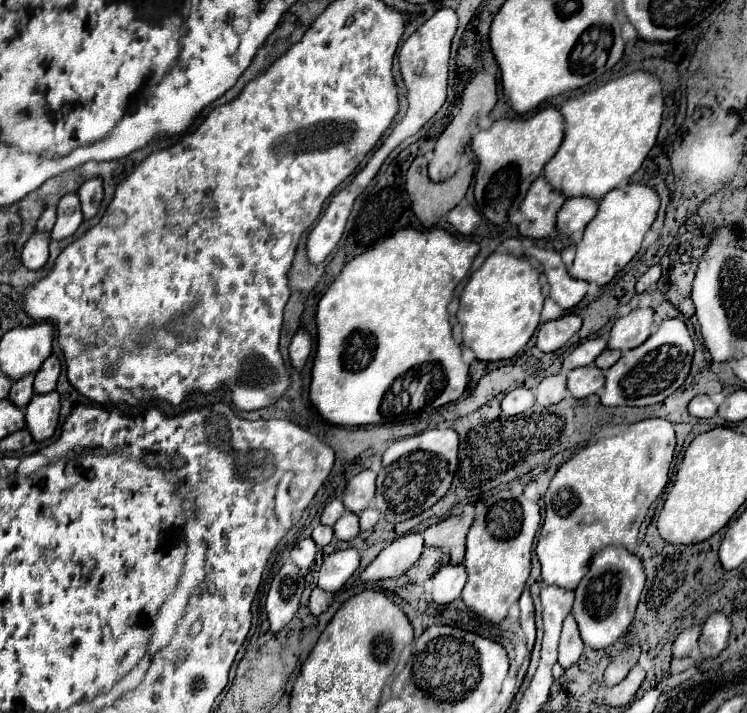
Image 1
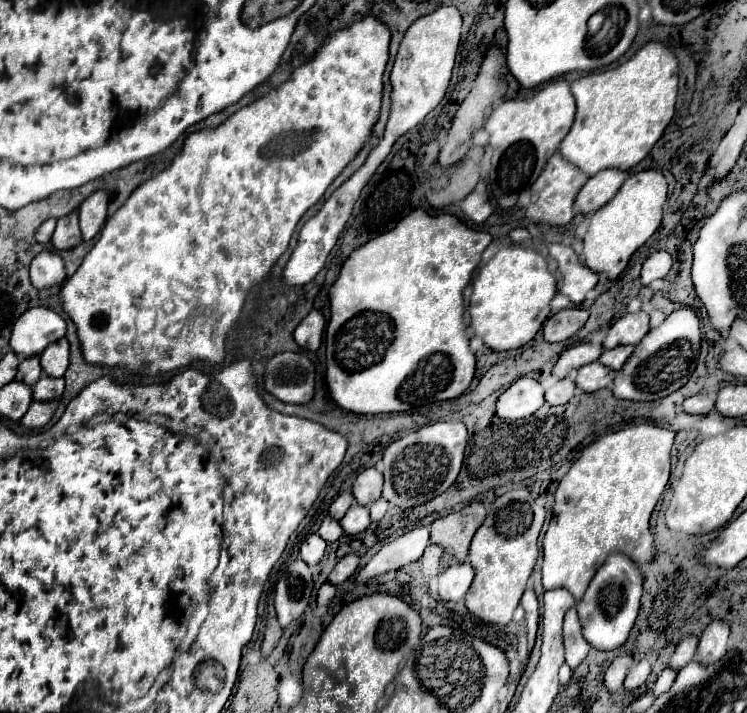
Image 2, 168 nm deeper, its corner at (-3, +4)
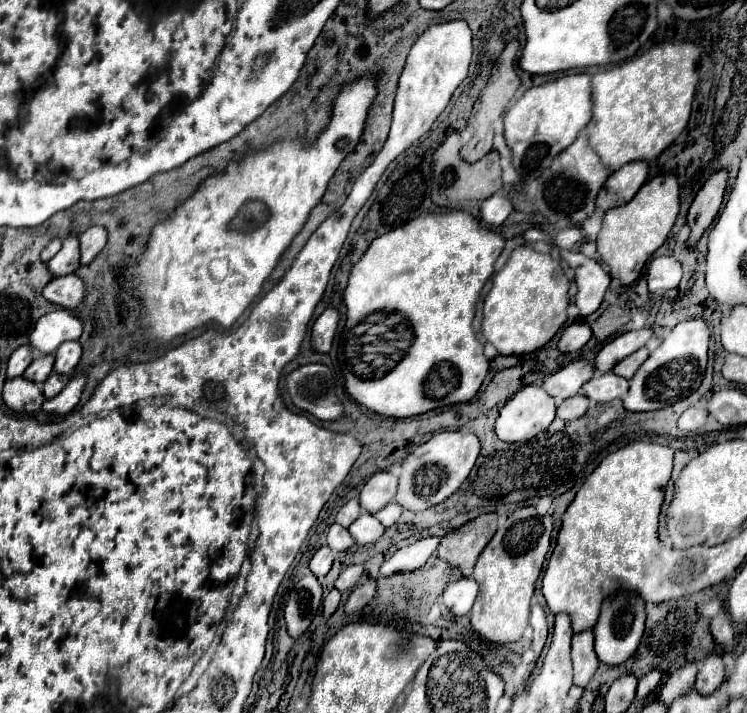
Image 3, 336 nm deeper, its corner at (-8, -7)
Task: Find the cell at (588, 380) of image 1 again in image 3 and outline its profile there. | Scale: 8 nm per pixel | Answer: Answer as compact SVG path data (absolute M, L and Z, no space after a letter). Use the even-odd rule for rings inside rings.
M597 373L593 375L591 381L583 385L583 395L597 401L597 403L607 403L613 399L625 399L629 391L629 381L615 375L615 373Z

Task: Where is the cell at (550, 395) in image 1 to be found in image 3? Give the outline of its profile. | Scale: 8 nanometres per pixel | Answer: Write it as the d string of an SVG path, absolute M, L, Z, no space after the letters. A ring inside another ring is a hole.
M575 395L575 397L559 403L557 417L561 417L563 421L573 421L573 419L583 417L587 413L587 409L589 409L589 399L585 395Z

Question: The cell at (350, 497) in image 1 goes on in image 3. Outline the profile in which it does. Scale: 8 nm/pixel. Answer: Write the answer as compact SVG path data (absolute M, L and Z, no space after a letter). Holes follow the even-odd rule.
M379 471L361 489L359 503L365 511L377 513L395 497L395 493L397 493L397 477L389 471Z

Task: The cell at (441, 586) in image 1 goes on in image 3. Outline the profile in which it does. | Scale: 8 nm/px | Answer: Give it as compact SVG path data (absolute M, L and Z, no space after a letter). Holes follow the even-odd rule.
M459 579L455 583L449 583L441 595L443 603L453 615L467 615L475 603L477 597L477 581L475 579Z

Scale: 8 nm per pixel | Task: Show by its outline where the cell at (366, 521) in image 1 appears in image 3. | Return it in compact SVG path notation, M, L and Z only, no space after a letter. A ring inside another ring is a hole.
M389 503L387 507L383 507L381 511L377 511L375 513L375 517L385 525L385 527L391 527L397 519L399 519L399 515L401 515L401 507L399 507L399 503Z

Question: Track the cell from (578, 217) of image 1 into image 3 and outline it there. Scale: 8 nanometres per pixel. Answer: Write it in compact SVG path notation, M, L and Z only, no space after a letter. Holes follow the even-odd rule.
M635 161L627 163L627 167L621 167L619 171L611 173L607 179L597 205L601 211L607 211L615 205L623 205L633 199L633 195L641 189L641 185L649 177L649 163L647 161Z

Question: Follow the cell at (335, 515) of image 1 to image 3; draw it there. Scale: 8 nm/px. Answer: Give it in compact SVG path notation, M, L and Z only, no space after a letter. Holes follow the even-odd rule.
M351 499L349 503L345 503L339 513L337 513L337 523L343 527L349 527L357 517L361 515L361 505L357 499Z

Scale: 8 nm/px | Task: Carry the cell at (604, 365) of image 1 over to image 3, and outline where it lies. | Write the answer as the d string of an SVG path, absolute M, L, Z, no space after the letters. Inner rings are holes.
M643 347L643 349L639 349L639 351L635 351L633 355L629 355L627 359L623 359L621 363L617 363L615 369L613 369L613 373L615 373L615 375L621 375L621 377L625 377L625 379L631 379L631 377L635 375L635 371L641 367L641 363L643 363L647 357L649 357L649 349Z

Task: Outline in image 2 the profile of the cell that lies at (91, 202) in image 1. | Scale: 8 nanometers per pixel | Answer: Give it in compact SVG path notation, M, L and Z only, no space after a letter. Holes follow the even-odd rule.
M96 190L94 194L90 194L90 198L86 198L80 204L78 214L80 214L80 230L84 240L90 240L100 232L106 220L108 202L110 202L110 194L106 190Z

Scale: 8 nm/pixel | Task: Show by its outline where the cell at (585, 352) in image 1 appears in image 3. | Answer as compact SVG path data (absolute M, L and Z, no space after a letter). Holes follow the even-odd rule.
M573 361L569 365L565 365L563 369L559 369L557 373L549 375L543 383L543 389L553 397L553 399L569 399L573 395L577 395L583 387L583 383L587 383L593 377L593 367L589 361Z

